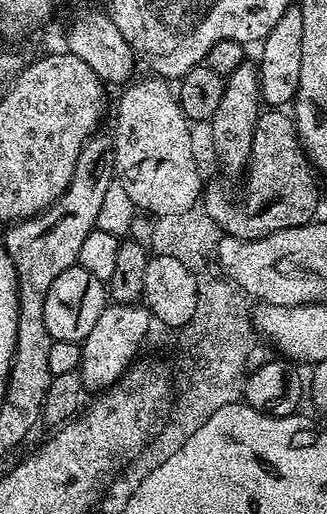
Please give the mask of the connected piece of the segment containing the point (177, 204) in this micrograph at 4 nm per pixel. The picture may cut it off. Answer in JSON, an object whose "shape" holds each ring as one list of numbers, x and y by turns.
{"shape":[[149,75,146,81,134,80,132,83,126,84,120,91,121,98,117,101,117,126,114,127,113,133,111,132,111,160,113,168,115,170,115,177,122,181,123,188,127,191,127,195,130,196,136,208,143,211,153,213,157,217,165,217,173,219,180,213,186,213,189,209,192,209,202,200,203,197,203,184,201,185,201,169,197,166,197,157,193,154,193,137,189,134,189,128,191,128,190,122,187,120,184,113,181,111,178,98,169,90,170,82,162,79,156,75]]}

